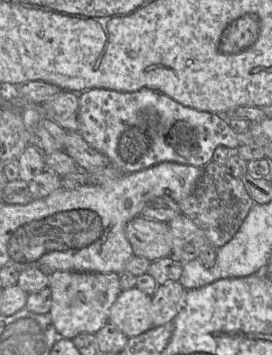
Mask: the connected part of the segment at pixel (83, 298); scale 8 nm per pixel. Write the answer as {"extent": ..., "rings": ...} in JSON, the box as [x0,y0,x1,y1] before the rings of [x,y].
{"extent":[49,271,122,339],"rings":[[[56,271],[49,278],[52,293],[50,316],[59,337],[73,339],[82,333],[96,334],[109,322],[112,305],[122,292],[118,273]]]}

